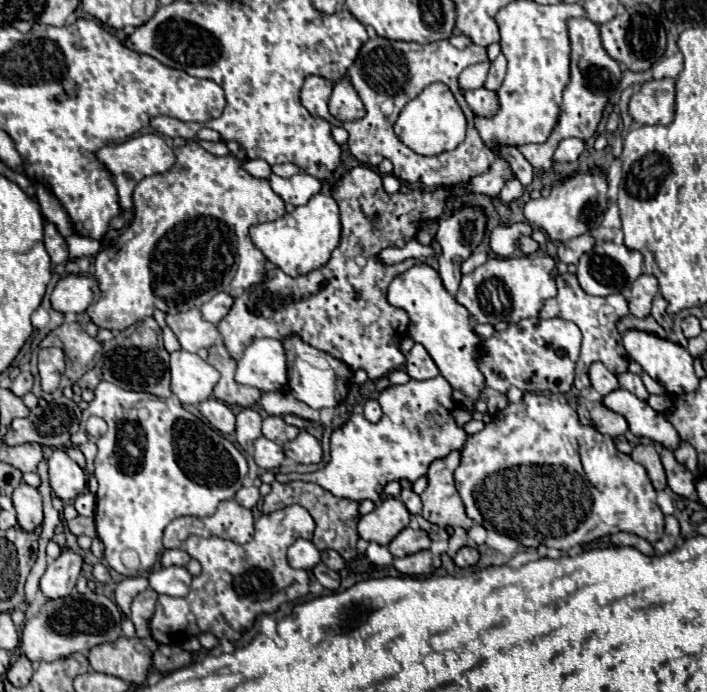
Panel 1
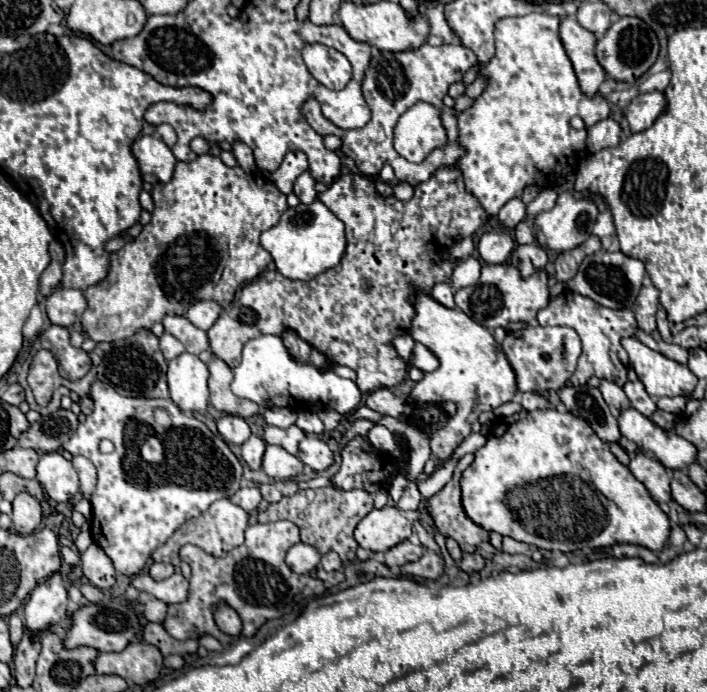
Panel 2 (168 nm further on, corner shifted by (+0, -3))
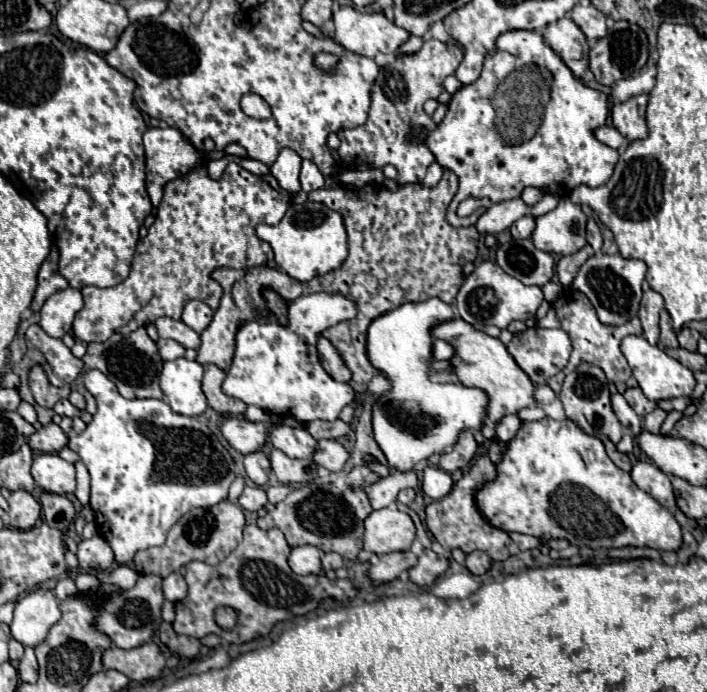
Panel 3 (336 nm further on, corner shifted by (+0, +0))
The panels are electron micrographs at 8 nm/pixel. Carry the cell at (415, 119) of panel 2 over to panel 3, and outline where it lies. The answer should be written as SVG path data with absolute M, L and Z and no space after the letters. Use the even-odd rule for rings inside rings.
M508 31L508 33L502 33L502 35L496 39L496 47L494 47L485 58L482 75L480 75L474 83L460 87L460 89L452 95L450 109L448 109L444 121L442 121L432 133L428 133L426 139L424 139L424 145L434 153L436 161L438 161L442 167L448 167L450 171L454 171L454 173L458 175L458 179L460 179L460 189L458 189L458 193L454 195L454 199L452 199L452 203L450 203L450 207L448 207L448 215L446 215L448 223L454 225L454 227L464 227L464 225L474 225L474 223L476 223L476 219L478 219L486 209L478 209L476 213L472 213L472 215L468 215L468 217L458 217L458 213L456 213L458 203L464 201L464 199L470 199L470 197L476 197L476 199L488 197L490 201L498 203L498 201L506 201L506 199L516 199L516 197L520 197L522 189L528 187L528 185L534 185L534 187L538 187L538 189L550 193L550 195L556 195L556 197L566 197L574 187L578 187L578 185L582 185L582 183L584 183L584 185L590 185L590 187L600 187L600 185L604 185L604 183L612 177L614 165L616 165L616 161L618 161L618 151L616 151L616 149L610 149L610 147L604 145L604 143L600 143L600 141L594 137L592 131L594 131L596 127L604 125L606 119L608 119L608 95L602 93L602 91L590 89L590 87L586 87L580 79L576 79L574 73L572 73L572 71L566 67L566 63L560 59L560 55L554 53L552 47L544 41L542 33L536 33L536 31Z

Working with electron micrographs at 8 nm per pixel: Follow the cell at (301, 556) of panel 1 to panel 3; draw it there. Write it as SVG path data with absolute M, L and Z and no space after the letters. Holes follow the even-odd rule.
M300 545L300 549L292 549L288 557L288 565L294 573L298 575L310 575L310 573L320 573L322 553L318 549L312 549L312 545Z

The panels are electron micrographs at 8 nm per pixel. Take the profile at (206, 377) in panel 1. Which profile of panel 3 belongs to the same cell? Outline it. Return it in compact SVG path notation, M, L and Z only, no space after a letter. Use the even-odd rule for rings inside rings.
M186 357L164 363L160 373L160 387L176 413L194 417L206 411L208 403L204 391L200 389L202 375L204 367L198 361L188 361Z

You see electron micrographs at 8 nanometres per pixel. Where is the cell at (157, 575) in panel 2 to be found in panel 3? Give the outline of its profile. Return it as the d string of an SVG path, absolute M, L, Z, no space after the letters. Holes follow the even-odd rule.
M140 575L136 587L132 587L130 591L124 591L124 599L126 601L118 601L118 603L114 603L114 601L102 603L102 607L94 615L92 627L96 631L104 633L116 647L134 649L136 645L146 643L162 621L162 617L160 617L160 607L162 607L162 601L164 601L162 577Z

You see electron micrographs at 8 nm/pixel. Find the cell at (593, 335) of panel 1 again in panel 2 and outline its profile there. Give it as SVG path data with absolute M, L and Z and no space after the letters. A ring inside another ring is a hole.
M564 290L556 300L552 300L544 310L538 312L538 324L540 326L570 326L578 332L582 340L582 354L578 358L576 372L570 378L570 384L580 386L586 384L592 376L614 380L618 386L624 386L628 380L628 354L622 348L620 340L624 336L636 336L638 324L634 318L634 312L624 310L610 310L594 300Z

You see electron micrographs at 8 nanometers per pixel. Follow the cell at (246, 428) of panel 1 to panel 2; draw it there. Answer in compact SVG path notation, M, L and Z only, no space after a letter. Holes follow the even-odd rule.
M250 436L244 444L242 444L242 458L244 462L252 468L252 470L260 470L262 468L262 456L264 456L264 440L260 440L258 436Z

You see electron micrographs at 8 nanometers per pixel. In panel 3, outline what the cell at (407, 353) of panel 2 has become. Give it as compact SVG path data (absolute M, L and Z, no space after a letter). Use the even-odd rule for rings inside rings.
M432 297L424 303L404 303L388 313L384 313L382 317L378 317L376 321L372 321L370 329L368 329L368 357L372 361L372 365L376 369L380 369L390 381L394 381L394 389L388 397L380 397L374 405L374 437L380 445L380 449L384 451L388 465L392 469L398 471L408 471L414 469L414 465L420 459L426 459L430 455L438 455L442 453L446 447L456 443L456 437L462 429L480 429L484 423L484 415L486 415L486 395L480 389L470 389L464 385L456 385L456 383L438 383L434 385L432 381L428 381L430 375L430 361L432 361L432 335L430 329L436 323L448 321L454 317L454 309L452 305L444 303L438 297Z

